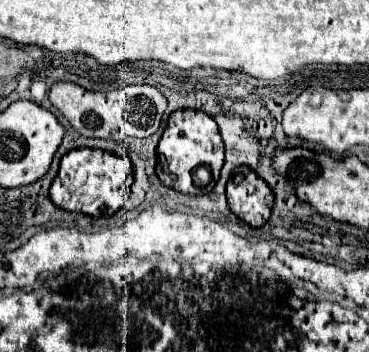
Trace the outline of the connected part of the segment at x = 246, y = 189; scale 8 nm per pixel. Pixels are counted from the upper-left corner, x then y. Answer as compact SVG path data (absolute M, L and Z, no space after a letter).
M239 166L227 184L227 204L251 228L261 228L271 216L273 192L249 166Z

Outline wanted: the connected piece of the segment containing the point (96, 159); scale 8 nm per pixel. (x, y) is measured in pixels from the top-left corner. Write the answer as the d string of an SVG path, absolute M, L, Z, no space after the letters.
M79 148L63 156L49 194L51 202L61 210L81 212L91 218L99 218L105 208L105 214L113 216L127 202L131 182L133 182L133 166L129 158L91 148Z

